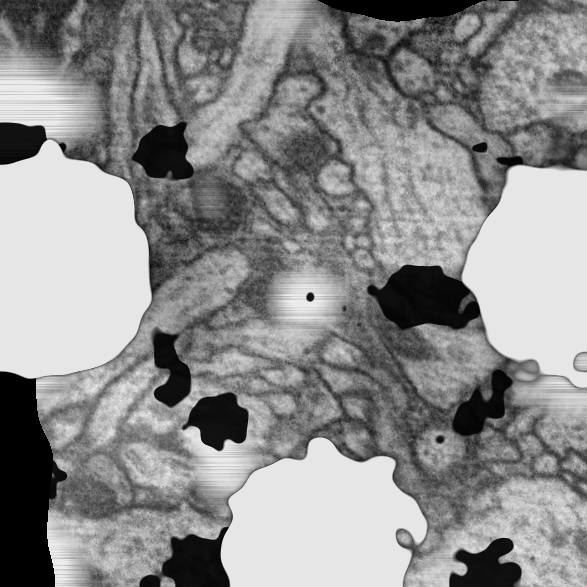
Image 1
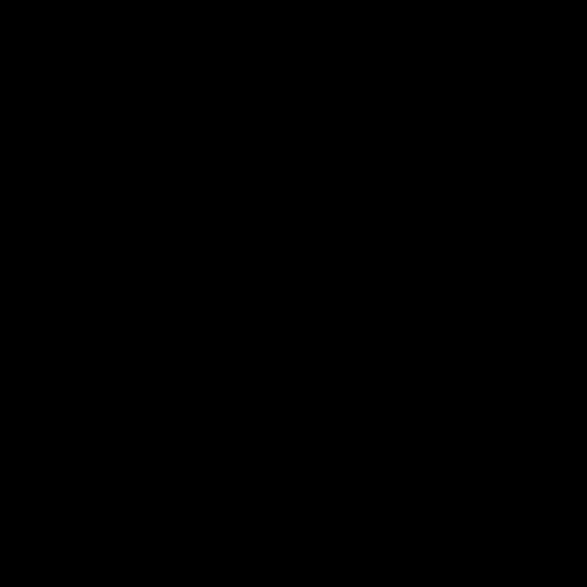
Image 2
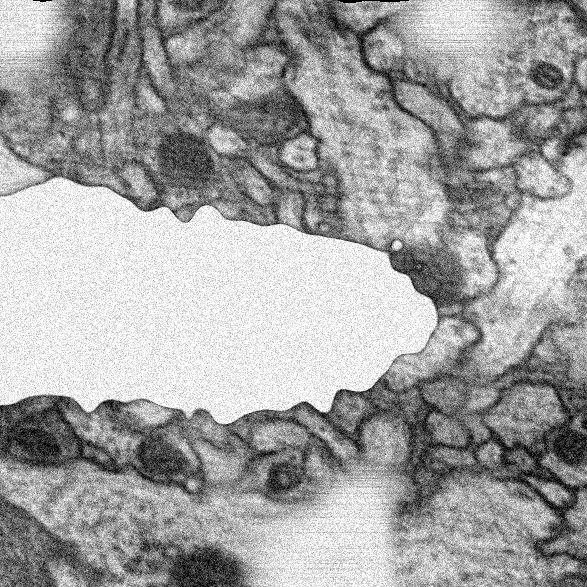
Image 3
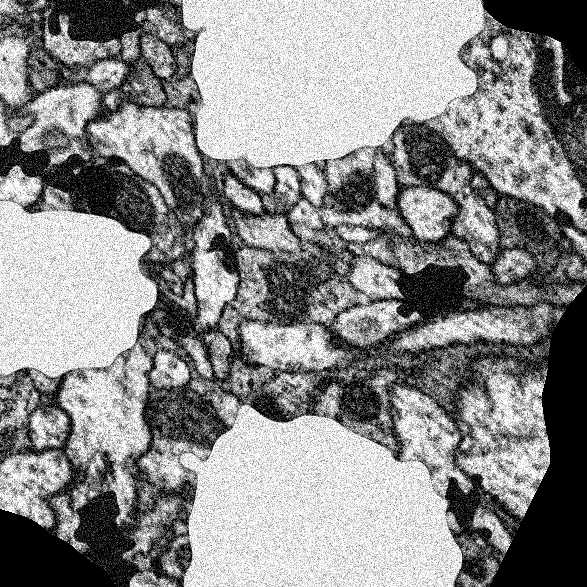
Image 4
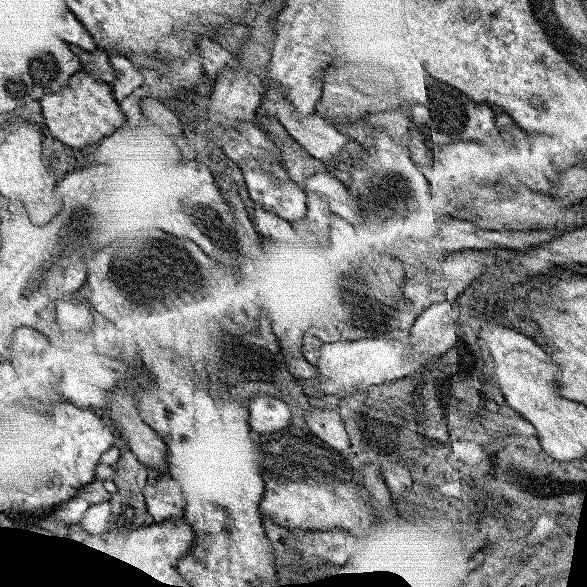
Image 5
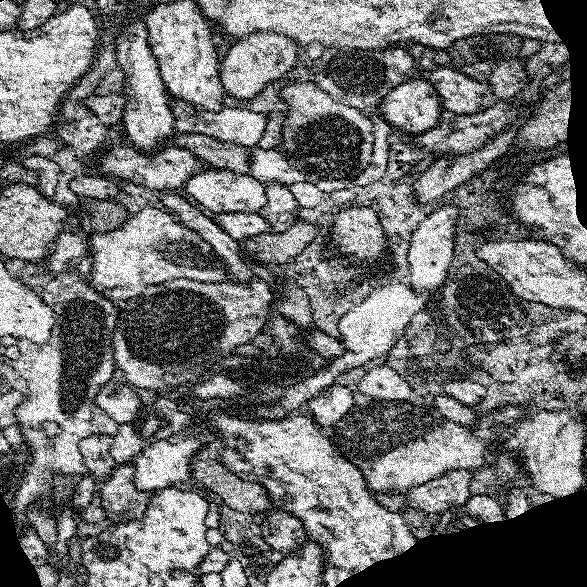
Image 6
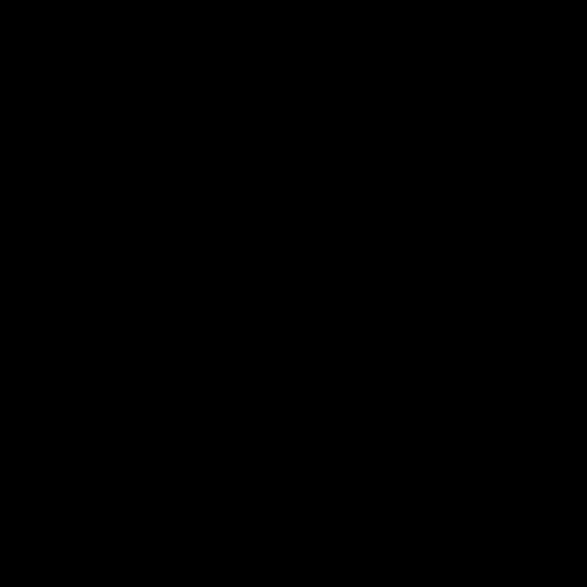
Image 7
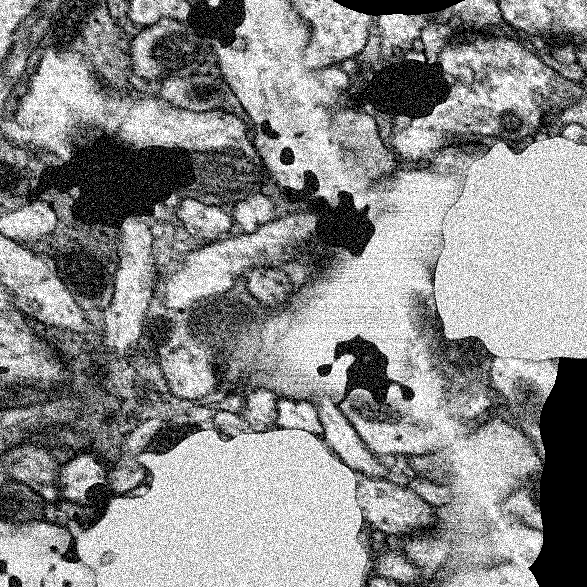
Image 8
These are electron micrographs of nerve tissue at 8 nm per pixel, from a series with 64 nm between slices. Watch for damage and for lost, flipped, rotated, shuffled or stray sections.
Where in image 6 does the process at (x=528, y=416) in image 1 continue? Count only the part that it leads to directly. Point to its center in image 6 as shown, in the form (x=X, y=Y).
(x=71, y=248)

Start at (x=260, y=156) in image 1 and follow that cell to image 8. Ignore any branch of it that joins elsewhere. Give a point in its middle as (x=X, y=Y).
(x=212, y=223)

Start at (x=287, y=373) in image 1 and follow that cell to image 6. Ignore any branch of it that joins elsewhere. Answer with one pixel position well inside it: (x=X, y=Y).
(x=307, y=194)

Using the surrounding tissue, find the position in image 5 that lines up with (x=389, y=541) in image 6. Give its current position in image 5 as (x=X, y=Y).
(x=252, y=563)

